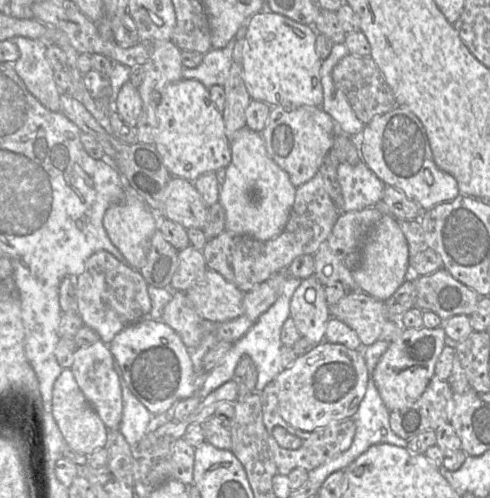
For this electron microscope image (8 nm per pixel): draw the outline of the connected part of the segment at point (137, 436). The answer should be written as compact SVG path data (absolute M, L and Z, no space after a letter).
M115 359L114 370L117 372L122 391L122 419L119 430L127 443L133 447L146 435L151 413L131 392Z

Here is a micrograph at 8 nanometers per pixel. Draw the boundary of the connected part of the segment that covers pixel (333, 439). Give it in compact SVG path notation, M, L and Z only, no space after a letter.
M274 380L265 386L260 396L268 443L279 474L288 476L293 469L298 467L311 471L350 448L356 433L353 418L331 422L313 431L302 431L289 425L279 414L277 385Z

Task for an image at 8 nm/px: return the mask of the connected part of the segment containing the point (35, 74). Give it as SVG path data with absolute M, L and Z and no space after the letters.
M22 36L11 40L20 51L14 69L29 92L49 110L60 112L61 92L54 81L54 69L46 58L47 41Z

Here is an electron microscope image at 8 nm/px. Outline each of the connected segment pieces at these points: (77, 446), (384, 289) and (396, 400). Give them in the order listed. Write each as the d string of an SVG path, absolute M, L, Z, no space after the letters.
M71 368L63 369L54 383L52 414L65 442L76 451L90 455L105 447L108 429L82 393Z
M384 213L370 234L366 237L358 267L353 271L357 289L373 298L386 301L402 283L410 277L409 249L407 240L395 217Z
M423 326L405 328L398 338L390 342L373 372L374 383L389 411L402 409L423 394L435 375L435 365L445 346L445 336L446 333L441 326L433 329Z

